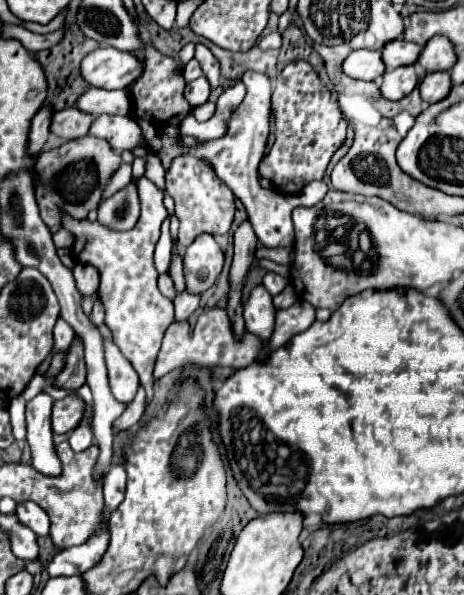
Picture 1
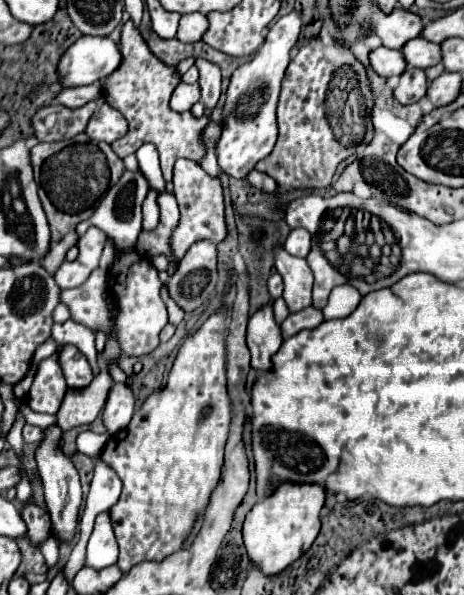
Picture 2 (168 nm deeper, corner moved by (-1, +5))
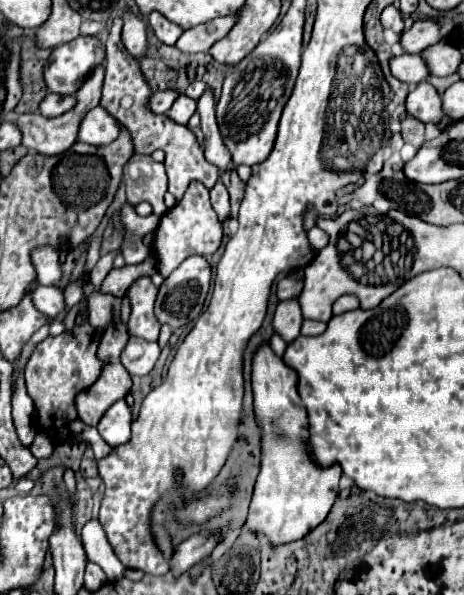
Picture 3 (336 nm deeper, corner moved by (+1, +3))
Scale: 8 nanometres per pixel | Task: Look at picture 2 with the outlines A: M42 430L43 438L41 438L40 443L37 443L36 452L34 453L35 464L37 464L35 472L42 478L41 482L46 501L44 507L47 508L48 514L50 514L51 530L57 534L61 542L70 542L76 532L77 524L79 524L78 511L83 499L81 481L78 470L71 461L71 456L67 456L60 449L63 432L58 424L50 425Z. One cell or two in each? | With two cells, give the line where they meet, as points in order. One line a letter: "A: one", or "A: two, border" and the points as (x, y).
A: one

